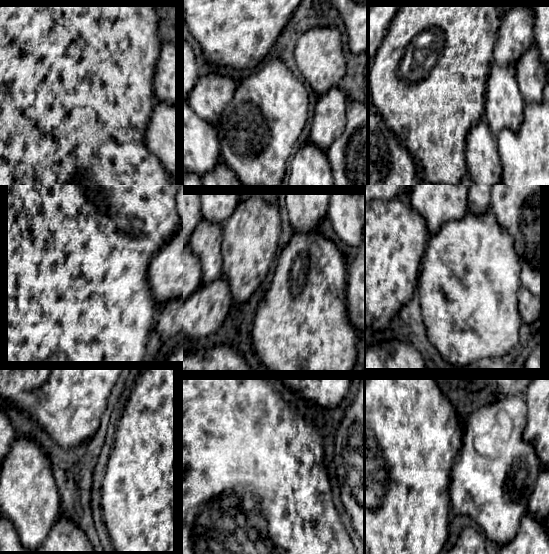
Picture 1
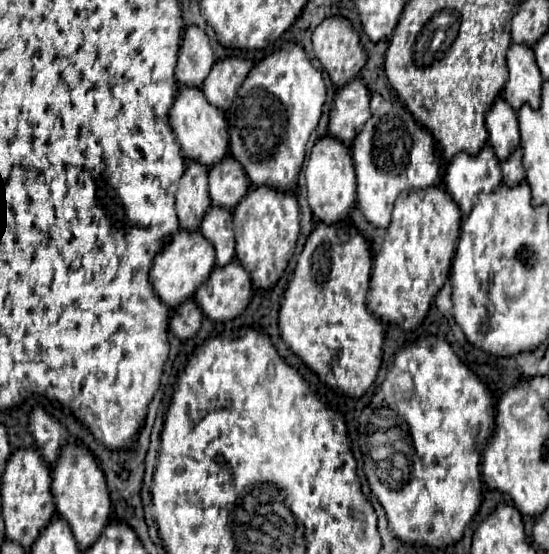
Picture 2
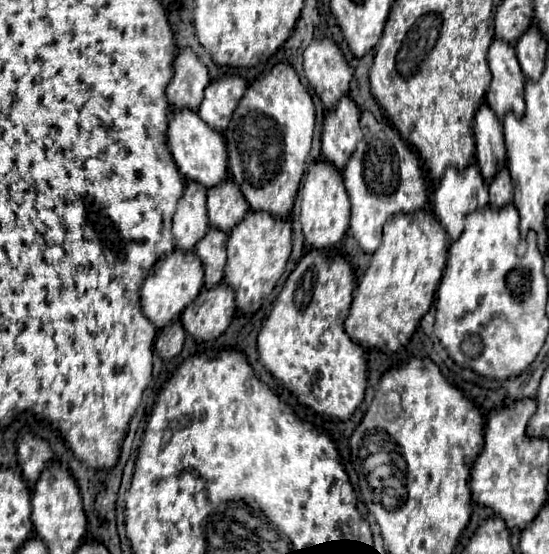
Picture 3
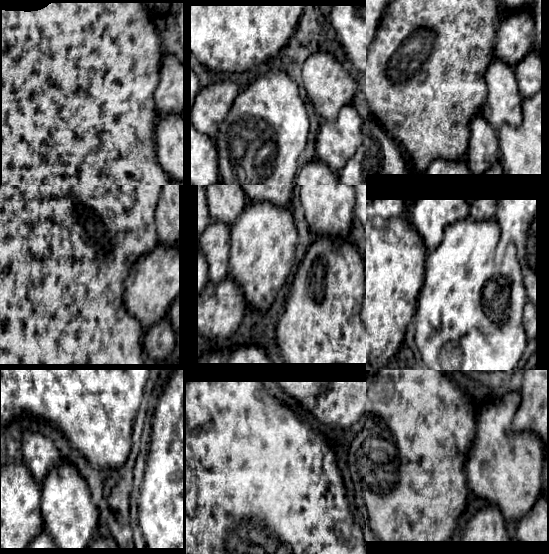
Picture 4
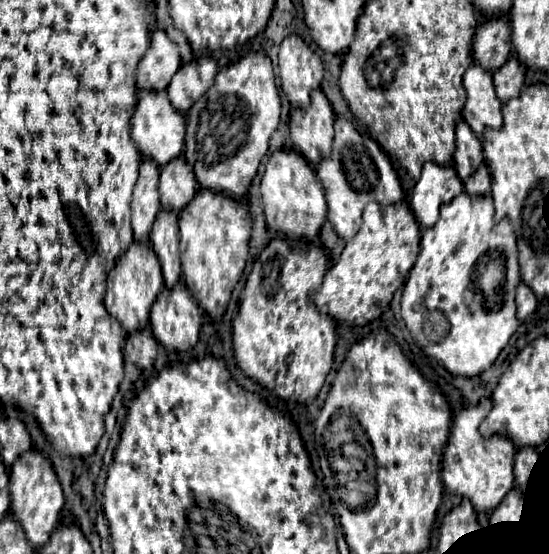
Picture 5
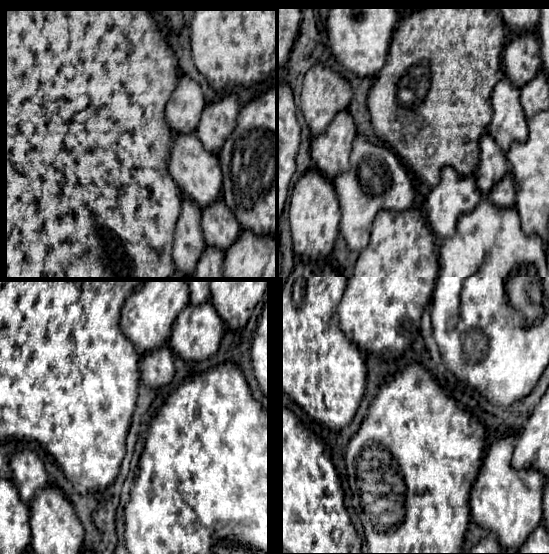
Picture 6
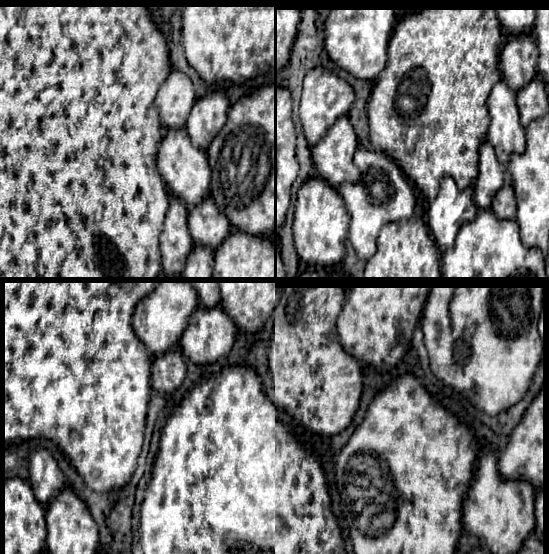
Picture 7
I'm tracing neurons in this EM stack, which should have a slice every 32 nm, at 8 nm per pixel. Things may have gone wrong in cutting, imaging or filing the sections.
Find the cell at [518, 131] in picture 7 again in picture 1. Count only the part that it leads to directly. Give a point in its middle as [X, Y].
[503, 102]

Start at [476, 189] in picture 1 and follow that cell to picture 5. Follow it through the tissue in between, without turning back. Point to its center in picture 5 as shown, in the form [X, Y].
[478, 184]

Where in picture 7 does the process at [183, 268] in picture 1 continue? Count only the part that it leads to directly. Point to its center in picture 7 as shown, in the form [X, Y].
[160, 319]

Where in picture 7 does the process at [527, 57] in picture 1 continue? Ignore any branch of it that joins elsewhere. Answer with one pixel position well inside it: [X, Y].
[533, 102]

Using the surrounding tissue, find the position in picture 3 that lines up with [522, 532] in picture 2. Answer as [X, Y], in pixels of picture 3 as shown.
[509, 543]

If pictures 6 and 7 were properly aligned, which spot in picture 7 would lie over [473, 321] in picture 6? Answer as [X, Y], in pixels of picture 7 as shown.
[460, 330]

